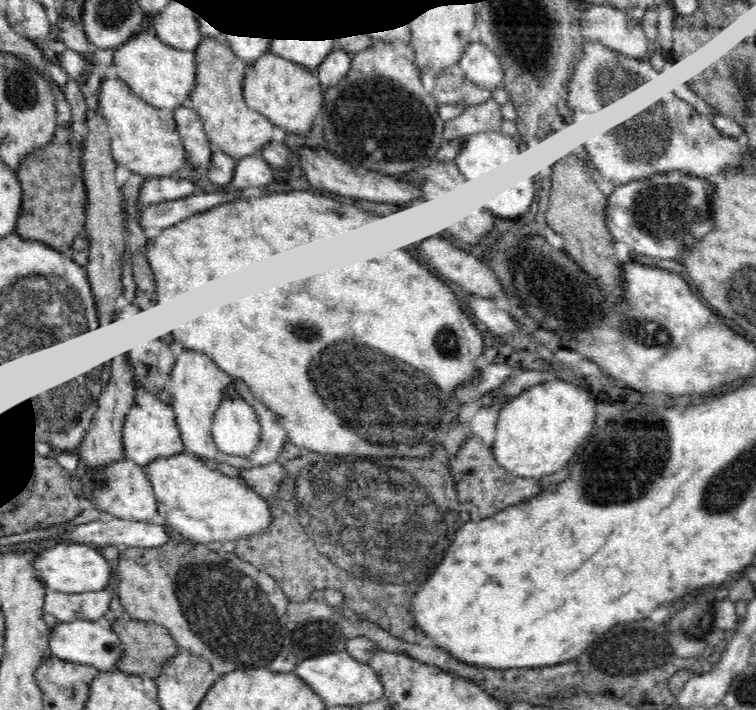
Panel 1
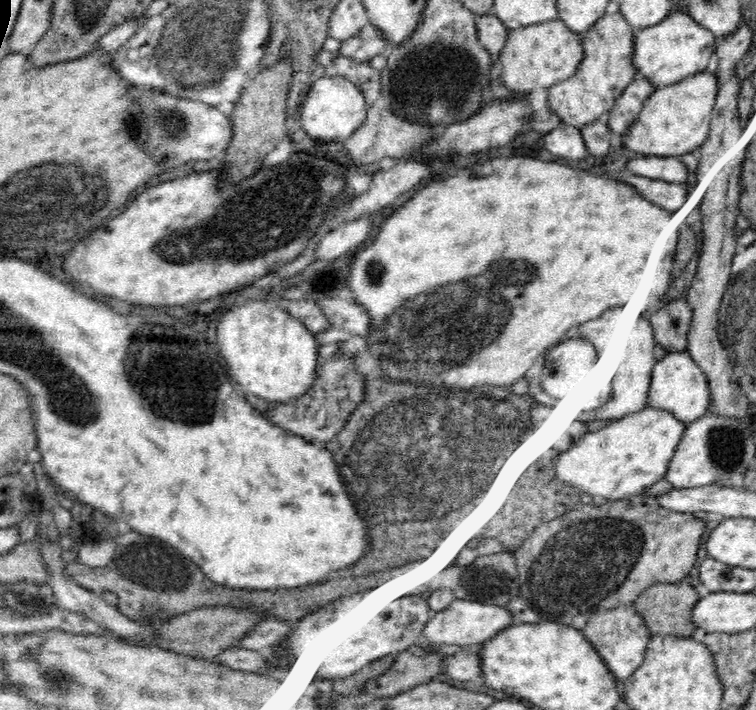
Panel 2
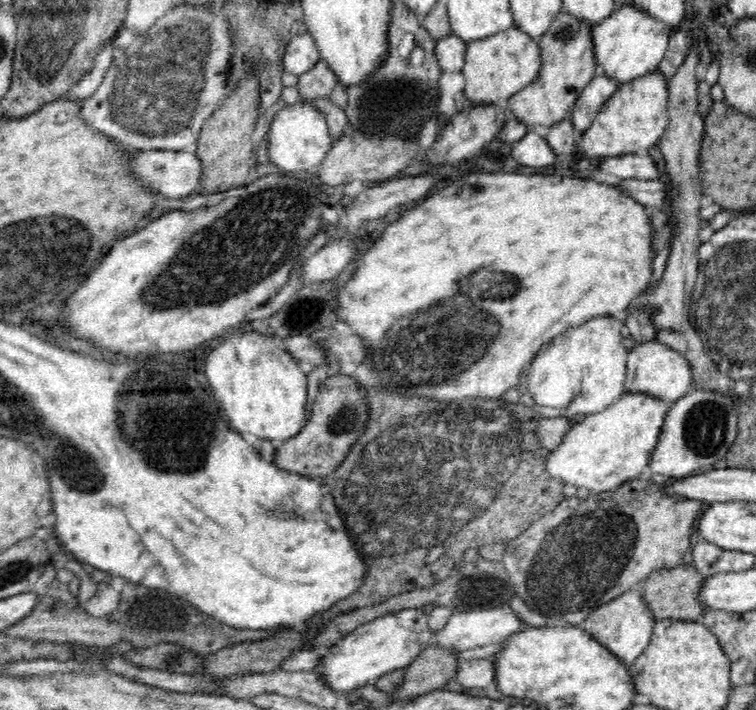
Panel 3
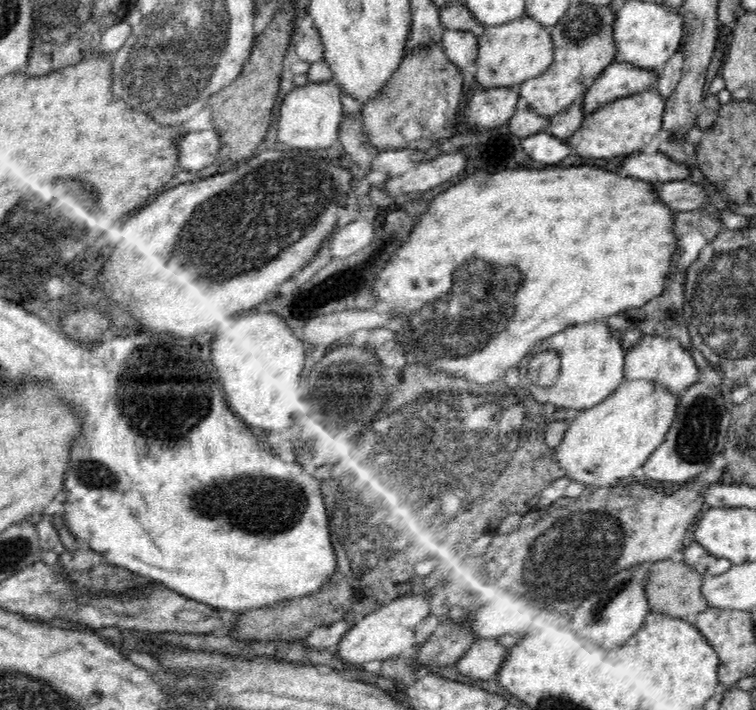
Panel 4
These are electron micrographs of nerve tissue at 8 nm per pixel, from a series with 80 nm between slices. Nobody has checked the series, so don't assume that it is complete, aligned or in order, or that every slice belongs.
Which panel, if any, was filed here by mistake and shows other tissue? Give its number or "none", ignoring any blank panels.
none

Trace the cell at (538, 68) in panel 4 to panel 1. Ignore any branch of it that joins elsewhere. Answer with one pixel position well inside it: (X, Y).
(284, 93)

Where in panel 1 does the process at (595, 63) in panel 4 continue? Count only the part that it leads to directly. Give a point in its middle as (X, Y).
(230, 126)

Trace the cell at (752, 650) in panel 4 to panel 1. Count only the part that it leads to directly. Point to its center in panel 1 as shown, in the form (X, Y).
(65, 686)

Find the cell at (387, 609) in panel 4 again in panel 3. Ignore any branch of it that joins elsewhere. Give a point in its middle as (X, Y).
(391, 644)

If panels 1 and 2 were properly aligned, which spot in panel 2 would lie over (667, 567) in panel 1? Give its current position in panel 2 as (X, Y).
(121, 479)

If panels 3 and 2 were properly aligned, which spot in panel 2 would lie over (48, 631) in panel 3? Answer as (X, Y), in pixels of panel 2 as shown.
(39, 570)

